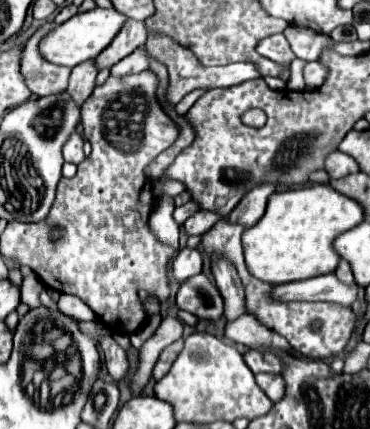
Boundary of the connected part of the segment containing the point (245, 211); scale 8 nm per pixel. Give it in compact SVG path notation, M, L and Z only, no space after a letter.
M262 184L262 186L256 186L254 190L250 190L240 202L238 206L228 214L228 220L230 222L238 222L246 228L254 226L262 216L264 216L264 210L266 210L266 202L268 202L268 196L274 192L274 186L270 184Z

